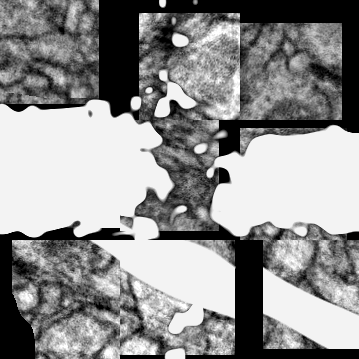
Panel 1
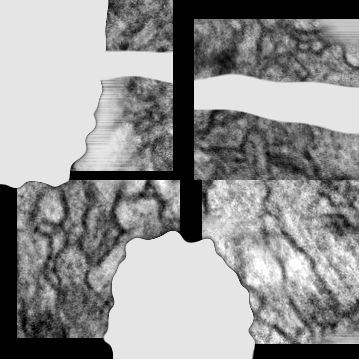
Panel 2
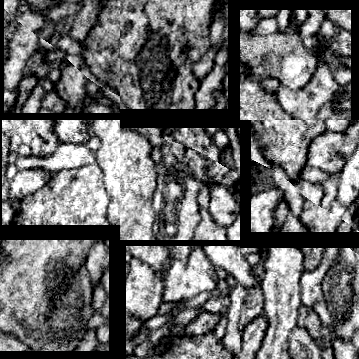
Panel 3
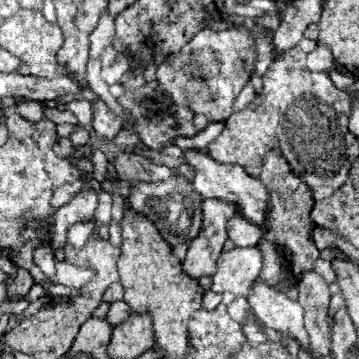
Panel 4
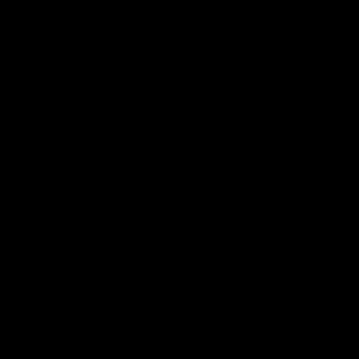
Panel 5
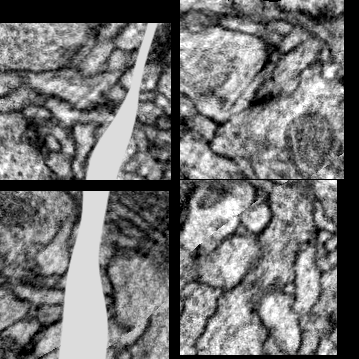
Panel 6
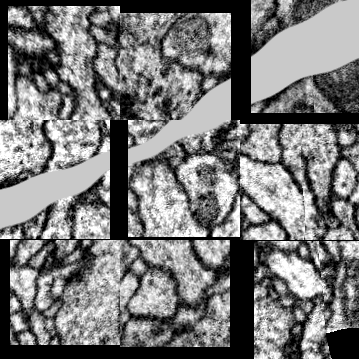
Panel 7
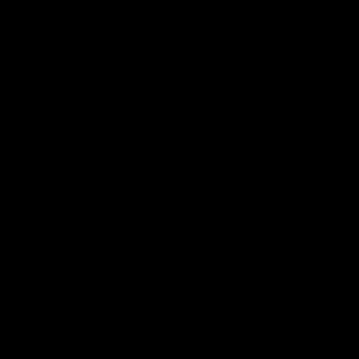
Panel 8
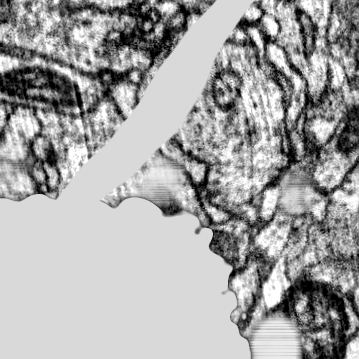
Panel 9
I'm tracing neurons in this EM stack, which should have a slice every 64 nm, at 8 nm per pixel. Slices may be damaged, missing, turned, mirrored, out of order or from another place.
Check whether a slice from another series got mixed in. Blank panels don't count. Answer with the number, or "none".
9

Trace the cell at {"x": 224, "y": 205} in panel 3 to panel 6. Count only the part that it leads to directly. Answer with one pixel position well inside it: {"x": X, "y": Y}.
{"x": 256, "y": 220}

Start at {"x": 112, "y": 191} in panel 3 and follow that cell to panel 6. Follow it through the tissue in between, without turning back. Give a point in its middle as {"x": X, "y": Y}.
{"x": 146, "y": 299}

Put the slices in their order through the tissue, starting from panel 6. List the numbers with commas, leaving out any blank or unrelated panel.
6, 1, 4, 2, 7, 3

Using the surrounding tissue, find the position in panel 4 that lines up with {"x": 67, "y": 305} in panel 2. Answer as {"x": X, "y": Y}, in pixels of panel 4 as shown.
{"x": 326, "y": 334}

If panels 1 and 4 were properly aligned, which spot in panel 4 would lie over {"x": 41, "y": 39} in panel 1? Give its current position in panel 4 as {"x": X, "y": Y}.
{"x": 64, "y": 76}

